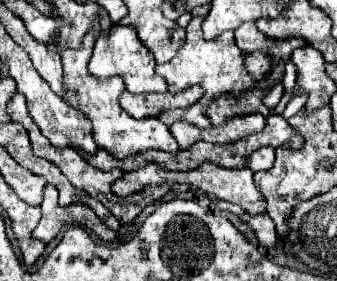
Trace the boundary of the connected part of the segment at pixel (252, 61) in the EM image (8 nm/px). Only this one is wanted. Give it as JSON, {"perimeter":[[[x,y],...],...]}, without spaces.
{"perimeter":[[[261,52],[247,54],[245,64],[247,64],[247,68],[249,68],[249,72],[251,72],[251,76],[255,80],[261,80],[269,72],[269,68],[271,68],[269,66],[269,54],[261,54]]]}

